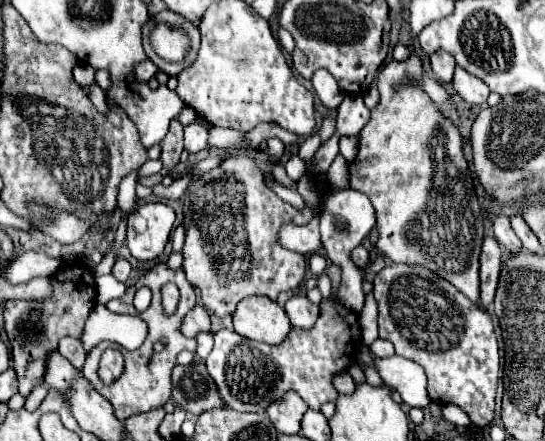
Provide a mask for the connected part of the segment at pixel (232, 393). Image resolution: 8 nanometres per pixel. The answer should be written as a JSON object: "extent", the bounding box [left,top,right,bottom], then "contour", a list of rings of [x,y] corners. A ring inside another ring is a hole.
{"extent":[206,263,362,413],"contour":[[[330,263],[328,275],[332,282],[331,295],[328,299],[322,299],[320,317],[312,329],[304,331],[294,327],[284,343],[274,347],[266,343],[256,343],[254,351],[250,341],[238,335],[236,331],[220,329],[218,333],[214,333],[214,349],[206,359],[206,367],[218,387],[218,395],[230,409],[258,413],[264,411],[274,401],[282,399],[288,391],[296,391],[310,405],[310,409],[316,411],[324,403],[336,401],[338,391],[332,385],[332,379],[356,363],[356,355],[362,347],[362,333],[358,325],[358,315],[354,313],[352,323],[352,309],[346,309],[336,301],[336,291],[342,281],[338,265]],[[352,335],[354,335],[354,355],[352,355]]]}

